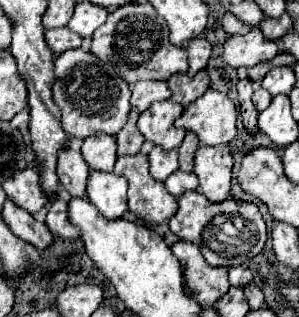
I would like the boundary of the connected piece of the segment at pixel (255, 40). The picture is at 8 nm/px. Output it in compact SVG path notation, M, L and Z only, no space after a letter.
M251 28L245 36L229 36L225 42L223 62L231 68L251 68L259 62L267 62L279 54L279 46L273 40L265 40L259 28Z

